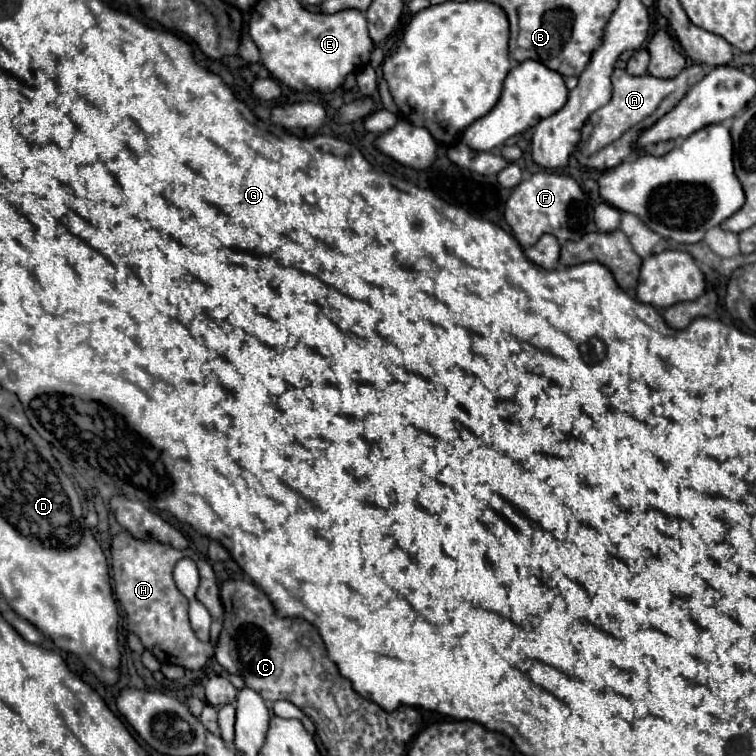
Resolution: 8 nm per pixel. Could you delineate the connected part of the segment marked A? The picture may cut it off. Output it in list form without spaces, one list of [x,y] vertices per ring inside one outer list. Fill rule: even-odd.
[[[613,70],[611,82],[613,82],[611,100],[587,118],[581,130],[581,144],[575,152],[575,158],[579,160],[579,164],[593,168],[593,170],[611,170],[619,162],[627,160],[631,156],[631,146],[623,142],[631,140],[633,144],[637,140],[639,130],[645,128],[647,118],[657,110],[661,100],[667,98],[671,92],[675,92],[675,80],[661,80],[651,74],[631,76],[625,70]]]

